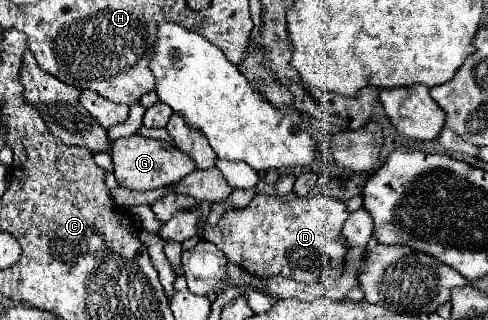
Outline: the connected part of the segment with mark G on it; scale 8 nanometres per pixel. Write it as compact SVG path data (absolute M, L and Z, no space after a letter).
M131 135L113 141L111 159L113 159L113 173L119 187L133 189L133 191L167 187L193 171L193 161L189 161L189 157L185 157L185 153L181 153L179 149L173 149L171 143L161 139L147 139L141 135Z

